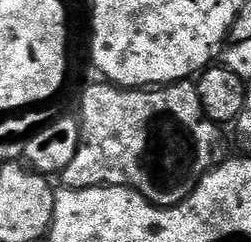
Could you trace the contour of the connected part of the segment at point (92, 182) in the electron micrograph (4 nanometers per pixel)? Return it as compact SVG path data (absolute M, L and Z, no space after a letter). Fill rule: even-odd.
M194 80L149 89L120 89L118 85L91 85L79 101L79 146L69 167L61 174L64 189L88 189L98 185L120 185L135 189L153 205L168 209L179 205L199 185L199 180L220 164L224 130L209 120L201 107Z

